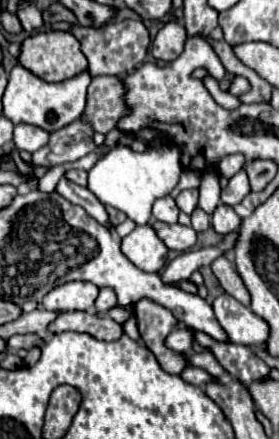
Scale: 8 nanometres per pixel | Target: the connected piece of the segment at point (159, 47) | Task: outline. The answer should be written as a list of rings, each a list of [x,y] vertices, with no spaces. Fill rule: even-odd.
[[[168,21],[152,41],[152,55],[156,59],[170,63],[184,51],[184,43],[186,43],[184,25],[178,21]]]

